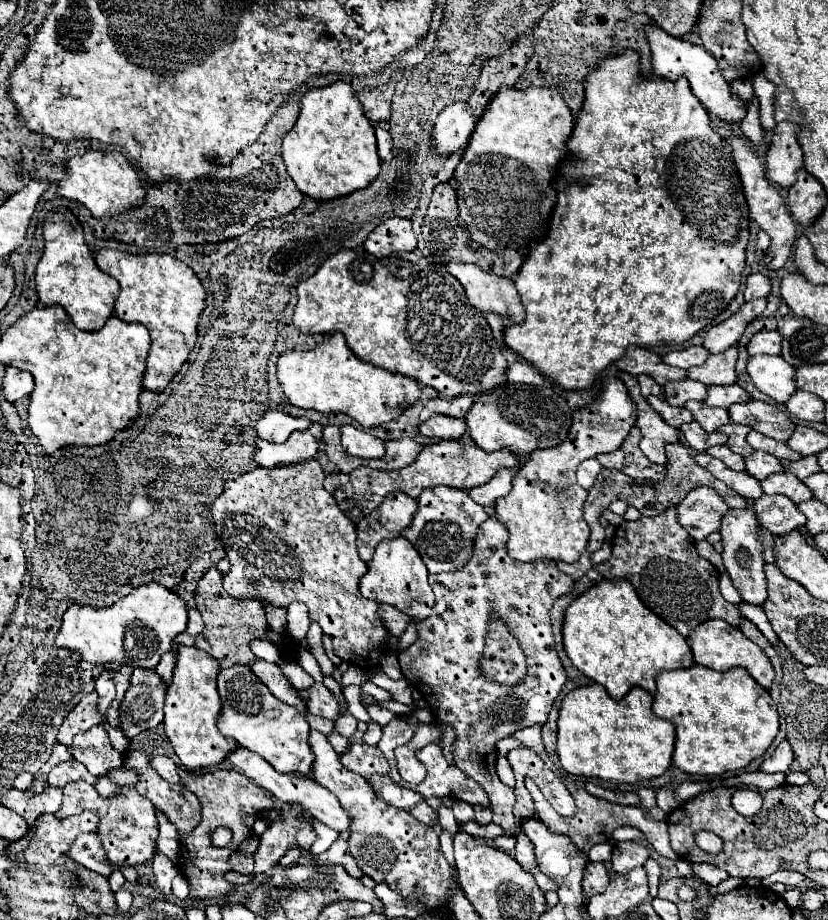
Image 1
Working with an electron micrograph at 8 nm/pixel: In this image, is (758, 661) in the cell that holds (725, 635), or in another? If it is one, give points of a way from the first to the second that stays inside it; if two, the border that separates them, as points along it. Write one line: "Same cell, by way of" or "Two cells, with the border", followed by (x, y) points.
Same cell, by way of (755, 651)

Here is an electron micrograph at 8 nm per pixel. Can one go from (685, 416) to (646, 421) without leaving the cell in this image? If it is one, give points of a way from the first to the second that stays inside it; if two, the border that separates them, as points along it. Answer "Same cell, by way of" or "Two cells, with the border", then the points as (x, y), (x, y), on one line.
Two cells, with the border (646, 398), (649, 405), (670, 426), (679, 429)

